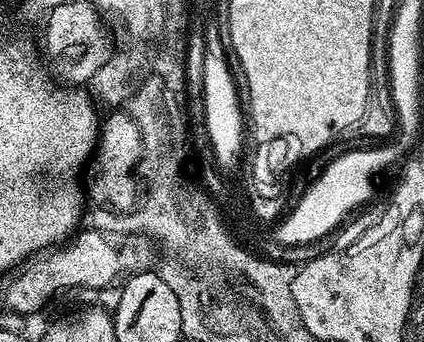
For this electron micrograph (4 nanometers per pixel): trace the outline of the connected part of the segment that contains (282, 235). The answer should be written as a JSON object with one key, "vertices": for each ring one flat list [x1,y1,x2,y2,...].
{"vertices":[[386,142,374,145,374,155,358,155,353,149,348,149,321,173,294,209,292,211,290,209,285,214,280,221,283,222,276,229,275,242,286,246,306,244,308,241,330,235,350,211,361,203,369,201,370,194,374,191,374,179,388,168,402,151,401,146,390,145]]}

